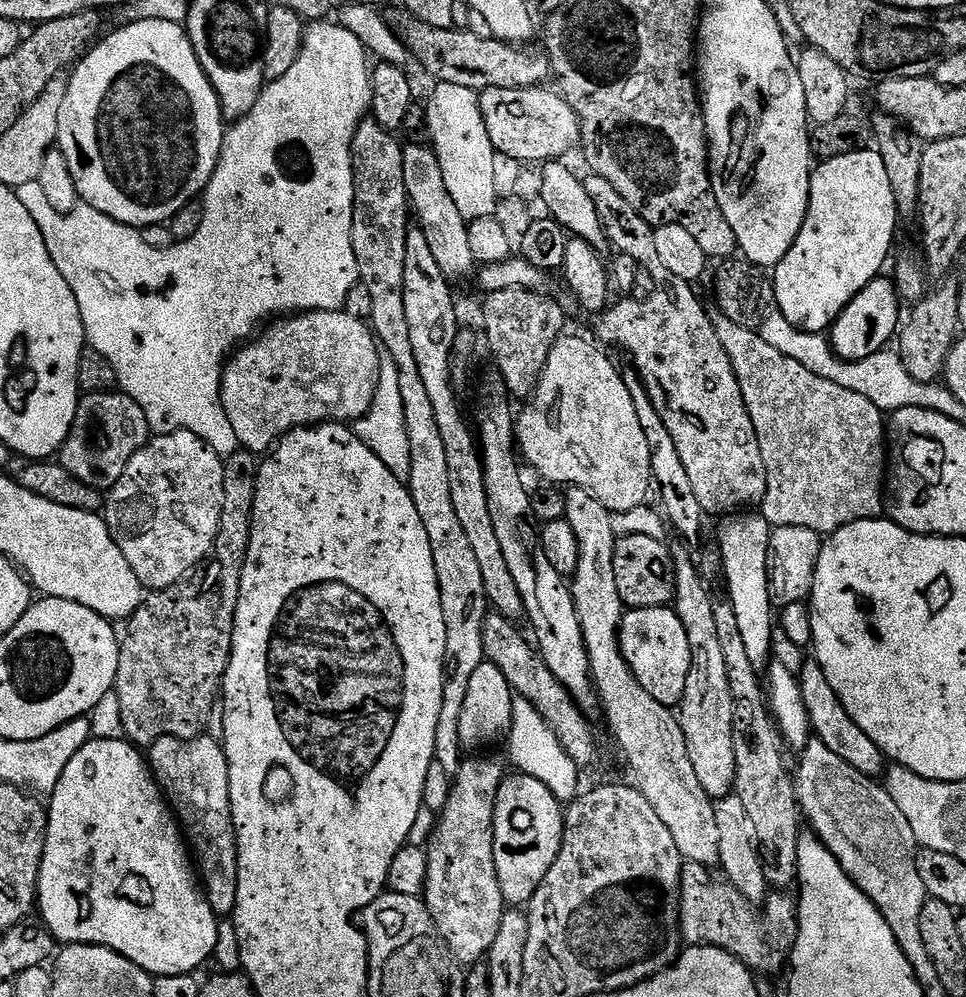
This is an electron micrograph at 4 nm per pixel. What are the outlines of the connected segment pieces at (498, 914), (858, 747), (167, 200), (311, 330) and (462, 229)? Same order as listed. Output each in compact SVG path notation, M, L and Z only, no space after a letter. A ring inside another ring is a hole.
M488 756L465 759L426 845L428 865L422 899L432 924L448 945L448 953L464 966L487 957L506 911L502 886L498 886L498 870L494 870L492 837L494 802L505 779L506 771L498 761Z
M814 658L805 659L798 679L802 690L802 702L808 711L808 722L815 739L830 746L830 750L834 750L834 754L838 754L838 758L850 762L850 766L854 766L854 770L873 778L879 777L879 772L881 771L881 775L886 768L884 753L864 733L862 726L858 726L858 722L854 722L854 718L850 718L850 714L846 714L846 706L842 706L842 698L838 698L838 694L834 694L834 686L830 686L826 674L822 674L820 663Z
M137 20L125 23L123 26L125 28L110 33L108 37L105 35L99 43L89 47L83 59L71 69L72 76L67 77L66 102L62 102L62 114L58 114L56 144L66 158L66 166L70 166L70 174L74 174L74 186L83 203L89 204L94 210L98 210L118 222L130 225L131 228L148 230L151 224L167 225L172 216L178 214L178 210L182 210L182 206L193 203L208 187L224 145L226 117L220 111L220 99L214 86L206 78L206 74L194 54L194 46L190 42L184 24Z
M343 310L338 312L297 312L289 315L287 318L273 319L259 335L249 339L247 343L237 347L231 353L230 359L225 363L224 371L220 377L220 406L226 414L228 427L235 443L241 449L264 454L279 441L281 436L292 431L293 428L303 428L309 424L319 424L321 422L355 422L359 420L360 417L366 415L371 407L372 398L376 390L377 376L380 373L381 361L382 352L378 347L378 340L371 327L365 321L351 316L349 312Z
M427 143L403 145L402 170L406 174L406 194L411 211L414 213L415 223L426 234L426 242L438 266L449 278L468 276L477 267L474 250L470 250L469 221L464 220L458 212L457 206L446 190L445 179L436 153Z

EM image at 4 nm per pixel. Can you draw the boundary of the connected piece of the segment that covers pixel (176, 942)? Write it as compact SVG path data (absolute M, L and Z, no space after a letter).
M124 738L89 740L62 770L50 800L38 913L53 939L61 945L106 946L130 958L154 978L192 974L209 962L218 938L218 917L208 905L182 829L141 749Z

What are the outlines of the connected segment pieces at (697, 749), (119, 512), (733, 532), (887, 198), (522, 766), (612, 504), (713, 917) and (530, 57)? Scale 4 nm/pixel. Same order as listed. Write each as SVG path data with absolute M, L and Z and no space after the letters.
M680 542L673 543L672 561L676 571L676 599L674 607L678 618L682 618L682 626L686 626L686 638L690 638L692 661L690 662L690 678L686 678L686 690L682 702L678 706L678 715L682 734L686 738L686 751L690 753L690 763L694 766L694 774L702 790L713 798L723 798L735 789L736 767L734 766L734 702L730 698L730 678L726 678L726 662L718 643L718 629L714 623L714 606L716 601L712 598L712 589L709 581L700 577L692 556Z
M186 431L165 432L163 434L153 435L148 443L142 445L134 454L134 458L130 458L130 462L126 466L122 478L118 478L118 482L112 488L107 489L106 499L102 509L104 521L110 530L110 534L114 538L114 542L118 546L118 550L122 550L122 558L126 558L126 562L130 562L130 570L134 570L141 589L163 590L175 584L179 584L189 573L199 568L200 565L207 560L208 553L212 551L212 544L216 540L216 535L220 529L220 519L222 518L223 473L224 460L207 442L202 438L198 438L198 434Z
M736 510L721 520L724 521L720 524L720 560L724 563L722 580L728 590L727 600L734 606L734 614L738 617L738 631L744 639L746 655L758 670L764 670L773 659L771 630L774 605L768 589L770 525L760 510Z
M861 150L858 152L841 152L829 160L817 163L812 173L810 182L810 198L808 199L808 213L802 222L802 230L790 246L790 250L780 259L780 263L774 268L774 304L782 313L787 322L804 332L827 333L831 329L832 323L842 314L842 310L854 297L867 286L871 280L885 271L884 263L888 260L888 251L892 248L892 239L896 236L896 220L898 213L894 202L894 190L890 190L890 178L886 175L886 165L882 162L880 153L875 150Z
M515 697L512 701L512 723L508 731L510 758L519 773L534 776L561 802L571 802L581 791L581 769L566 754L551 727L528 699Z
M561 335L559 340L554 342L550 354L544 363L544 369L540 374L540 381L536 384L536 390L530 397L530 402L524 409L519 409L516 421L516 442L518 452L521 457L541 476L541 481L557 486L575 486L584 488L587 492L592 492L602 506L606 506L611 513L626 512L633 508L643 505L648 500L648 491L651 493L654 488L652 478L652 467L650 466L650 446L646 446L646 434L642 434L642 426L638 422L638 410L634 410L634 398L630 398L630 390L626 390L621 369L616 369L612 365L612 360L600 348L595 348L588 340L583 340L580 336Z
M685 863L678 873L680 880L680 932L688 939L687 943L692 946L709 944L711 948L721 948L738 959L748 969L756 974L772 974L780 967L789 963L792 955L792 947L796 944L796 906L797 901L792 900L783 891L776 890L767 897L763 905L764 920L759 916L757 909L734 890L734 886L719 875L711 876L709 865Z
M403 14L394 21L398 29L400 40L405 47L416 56L418 62L442 83L458 83L475 90L485 88L531 88L545 83L544 79L550 76L550 65L547 55L531 52L531 47L509 44L507 40L498 40L492 36L479 36L467 30L461 30L455 26L450 28L439 28L430 26L424 20L417 20L411 14Z

